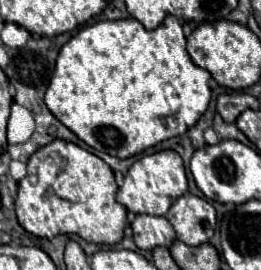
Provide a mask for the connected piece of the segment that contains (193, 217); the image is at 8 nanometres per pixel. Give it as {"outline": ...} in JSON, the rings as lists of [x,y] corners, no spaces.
{"outline":[[[183,194],[173,202],[165,218],[177,232],[177,238],[187,246],[199,246],[213,236],[215,208],[199,196]]]}

